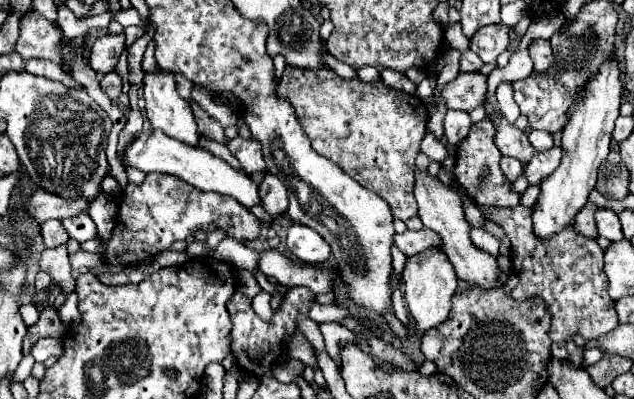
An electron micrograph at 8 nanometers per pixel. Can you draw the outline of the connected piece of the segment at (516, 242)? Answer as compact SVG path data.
M514 207L514 209L492 209L486 213L490 221L496 221L512 241L512 267L519 277L519 284L510 291L510 297L524 301L528 297L540 295L552 311L550 339L572 341L576 335L582 335L586 341L596 339L618 325L618 315L614 311L614 301L606 289L604 275L604 251L592 239L576 235L574 229L564 229L562 233L538 241L532 233L532 209Z

